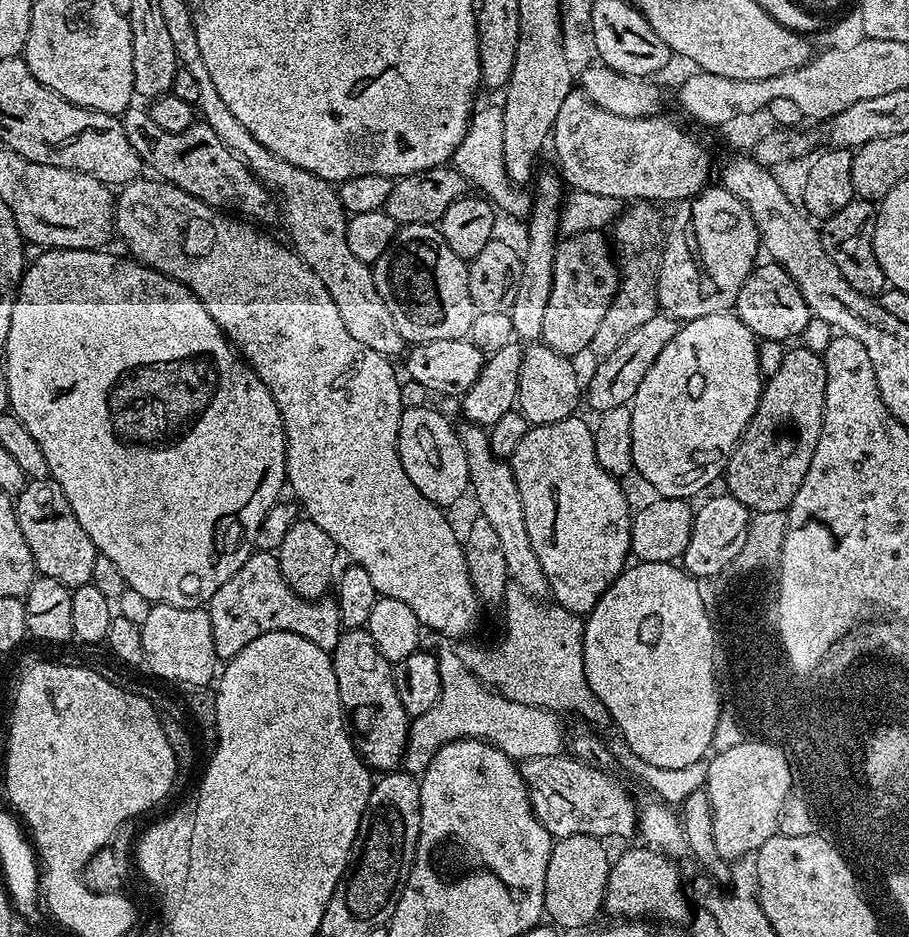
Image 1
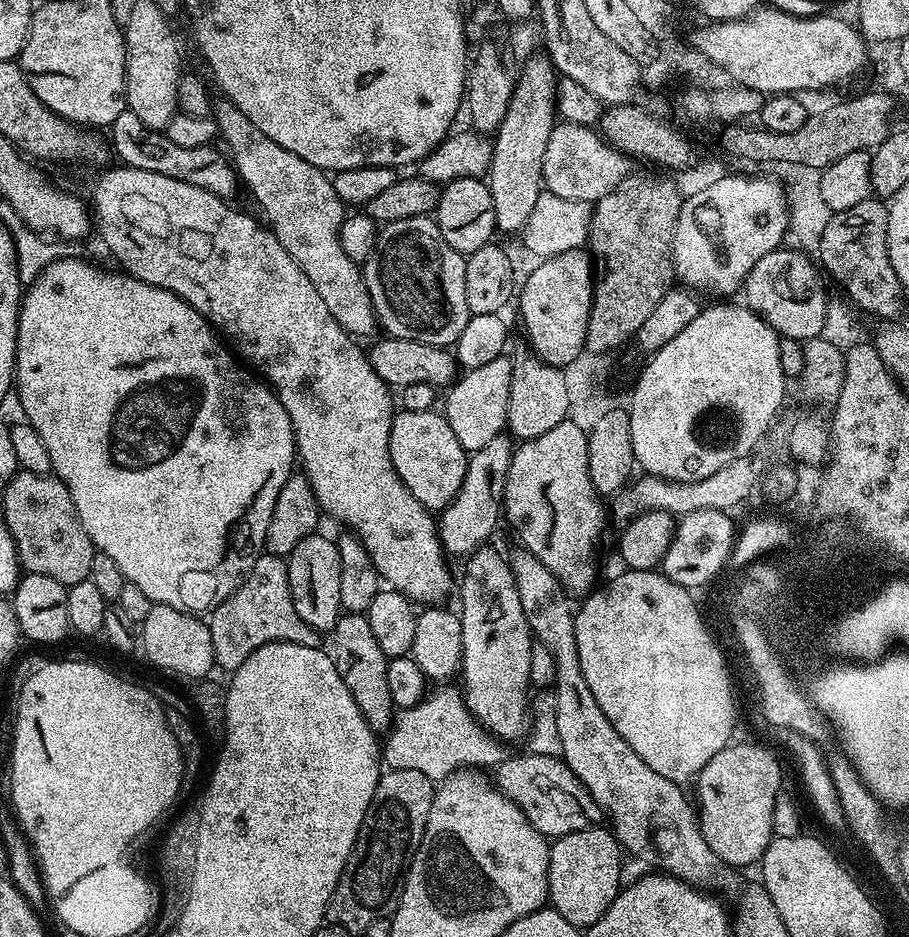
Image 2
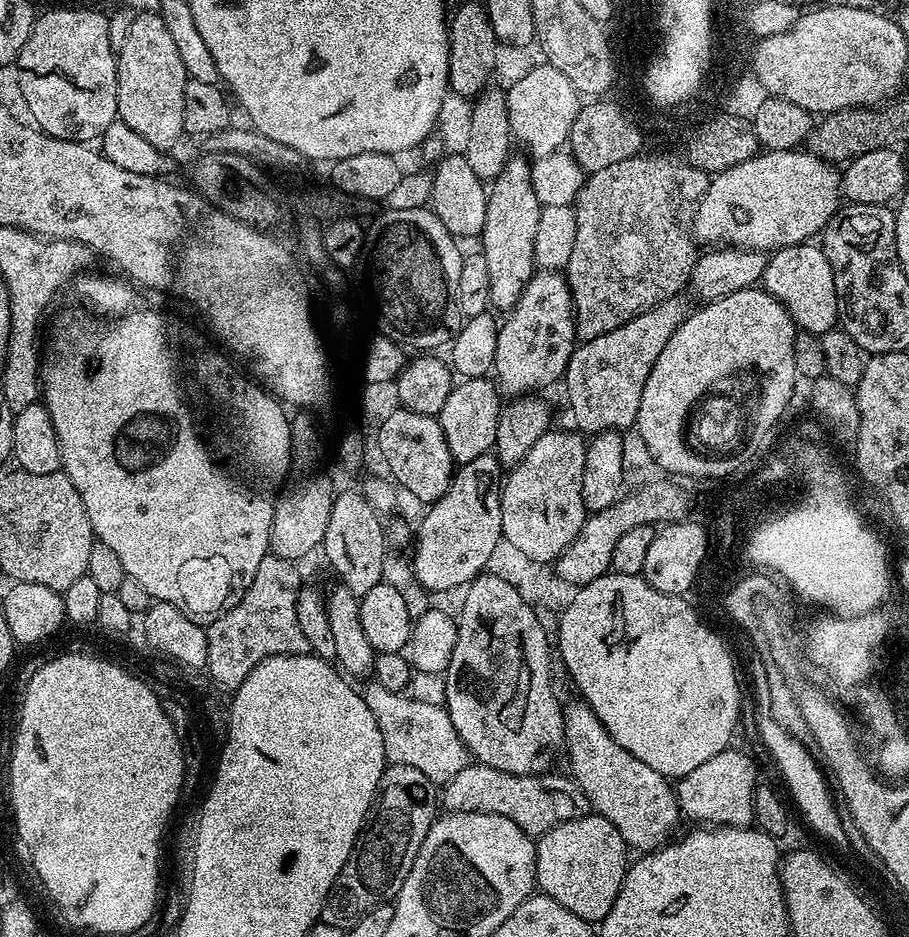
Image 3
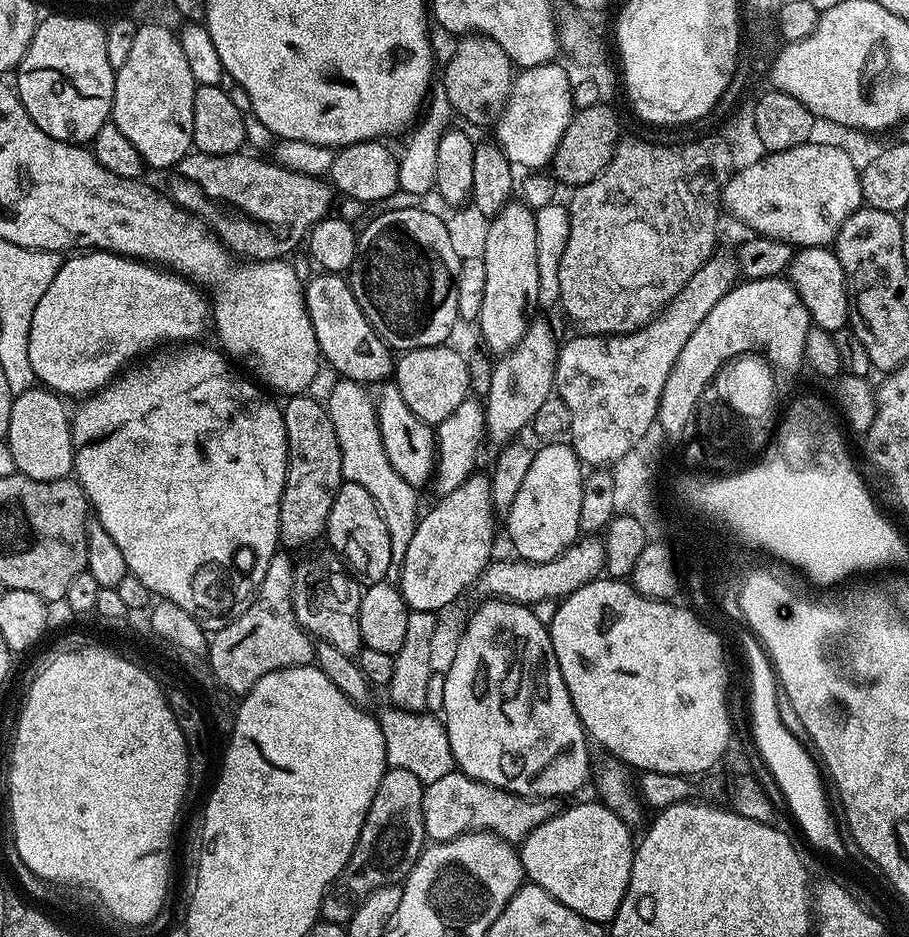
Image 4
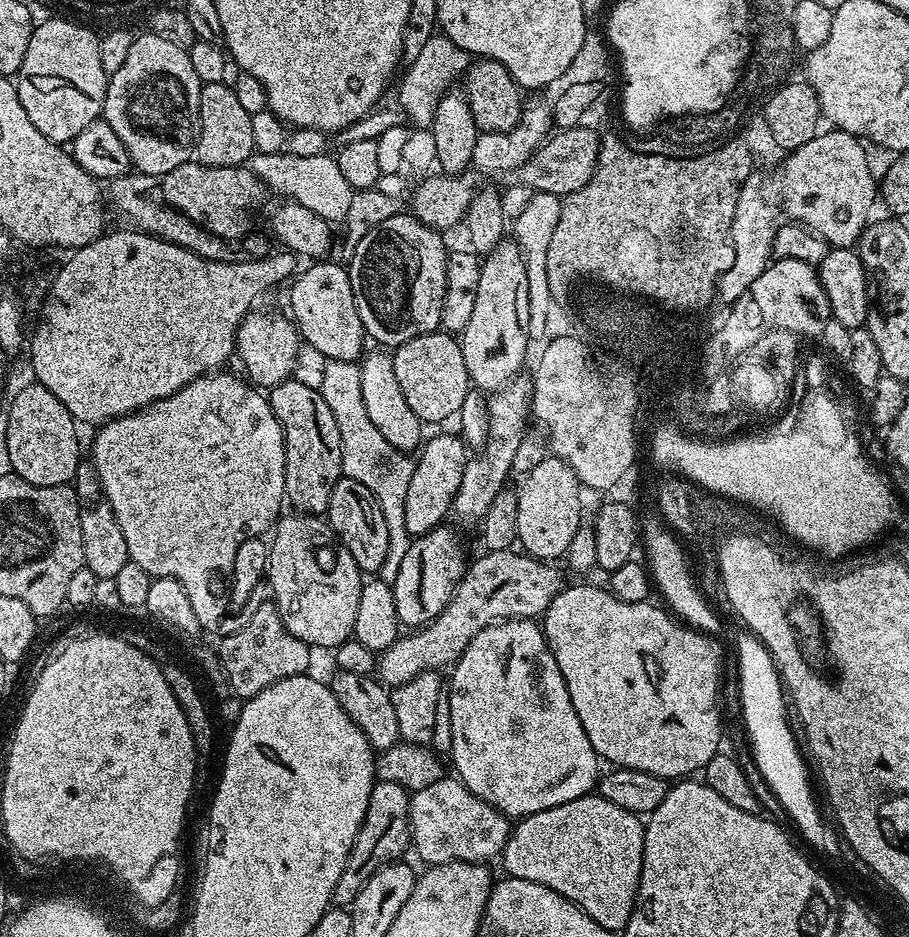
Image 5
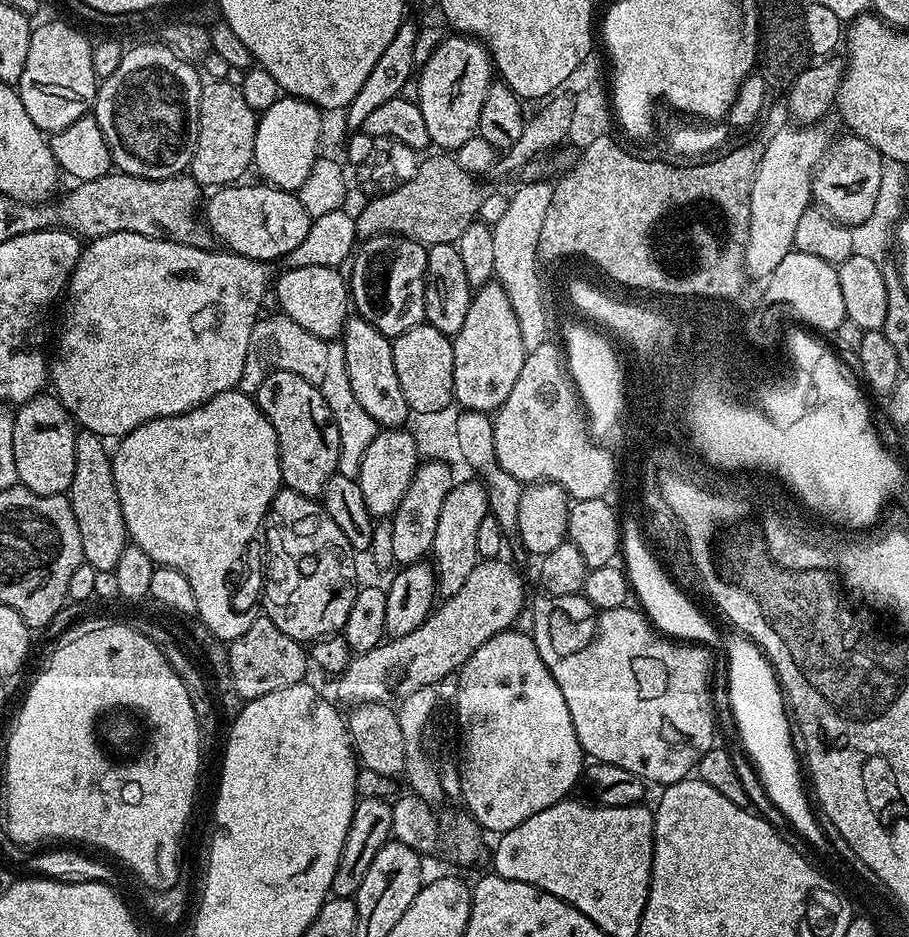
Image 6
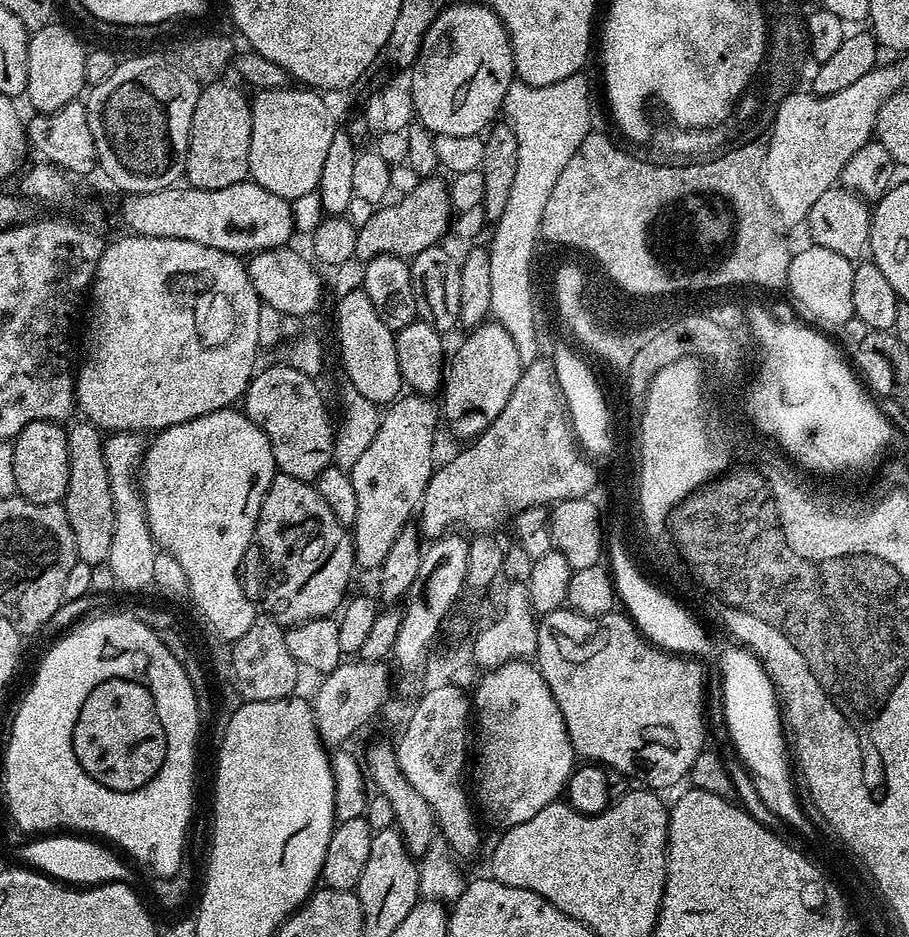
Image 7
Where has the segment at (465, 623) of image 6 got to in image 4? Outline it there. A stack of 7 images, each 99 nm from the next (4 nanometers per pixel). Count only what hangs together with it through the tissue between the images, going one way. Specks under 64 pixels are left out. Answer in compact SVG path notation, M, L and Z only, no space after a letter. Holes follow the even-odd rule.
M584 534L571 544L561 556L534 564L530 560L511 558L489 563L482 577L488 596L511 601L513 604L537 606L543 600L559 602L574 590L586 586L604 572L604 541L592 534Z

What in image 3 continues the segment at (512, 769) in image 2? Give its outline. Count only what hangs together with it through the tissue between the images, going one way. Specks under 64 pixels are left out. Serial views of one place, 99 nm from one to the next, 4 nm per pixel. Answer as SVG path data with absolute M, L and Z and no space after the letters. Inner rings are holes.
M479 762L469 763L467 768L458 770L450 782L443 785L442 804L448 812L489 812L502 818L510 818L533 838L539 838L545 832L562 822L577 820L589 815L590 805L584 791L575 780L564 776L533 774L515 776L502 770L494 770Z

